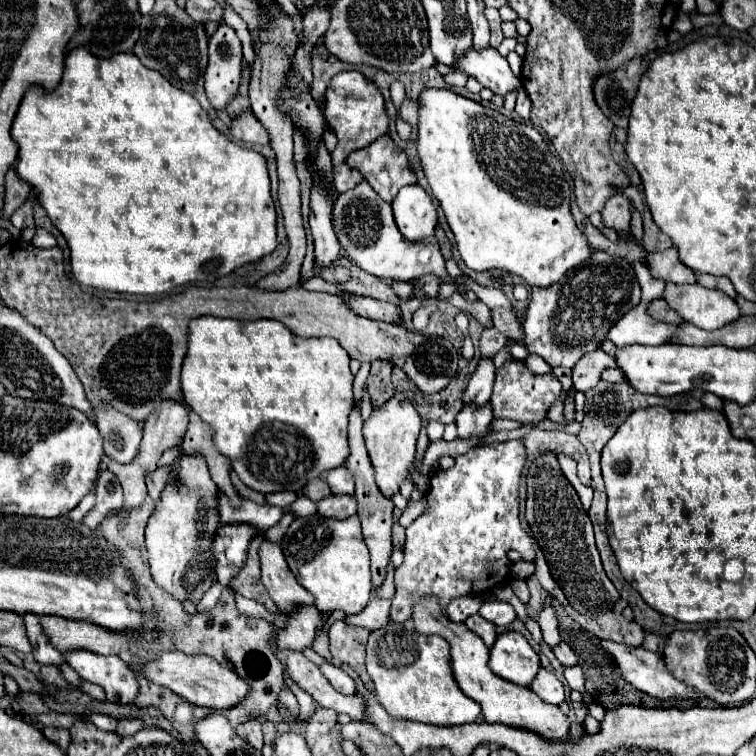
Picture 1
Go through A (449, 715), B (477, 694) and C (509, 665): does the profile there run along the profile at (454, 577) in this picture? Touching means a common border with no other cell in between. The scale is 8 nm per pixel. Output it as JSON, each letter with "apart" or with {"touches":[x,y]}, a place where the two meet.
{"A":{"touches":[400,622]},"B":{"touches":[426,597]},"C":"apart"}

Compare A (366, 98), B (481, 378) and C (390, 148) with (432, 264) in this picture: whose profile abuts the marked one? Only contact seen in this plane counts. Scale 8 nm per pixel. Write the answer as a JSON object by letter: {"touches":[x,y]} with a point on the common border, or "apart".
{"A":{"touches":[351,188]},"B":"apart","C":{"touches":[377,193]}}

